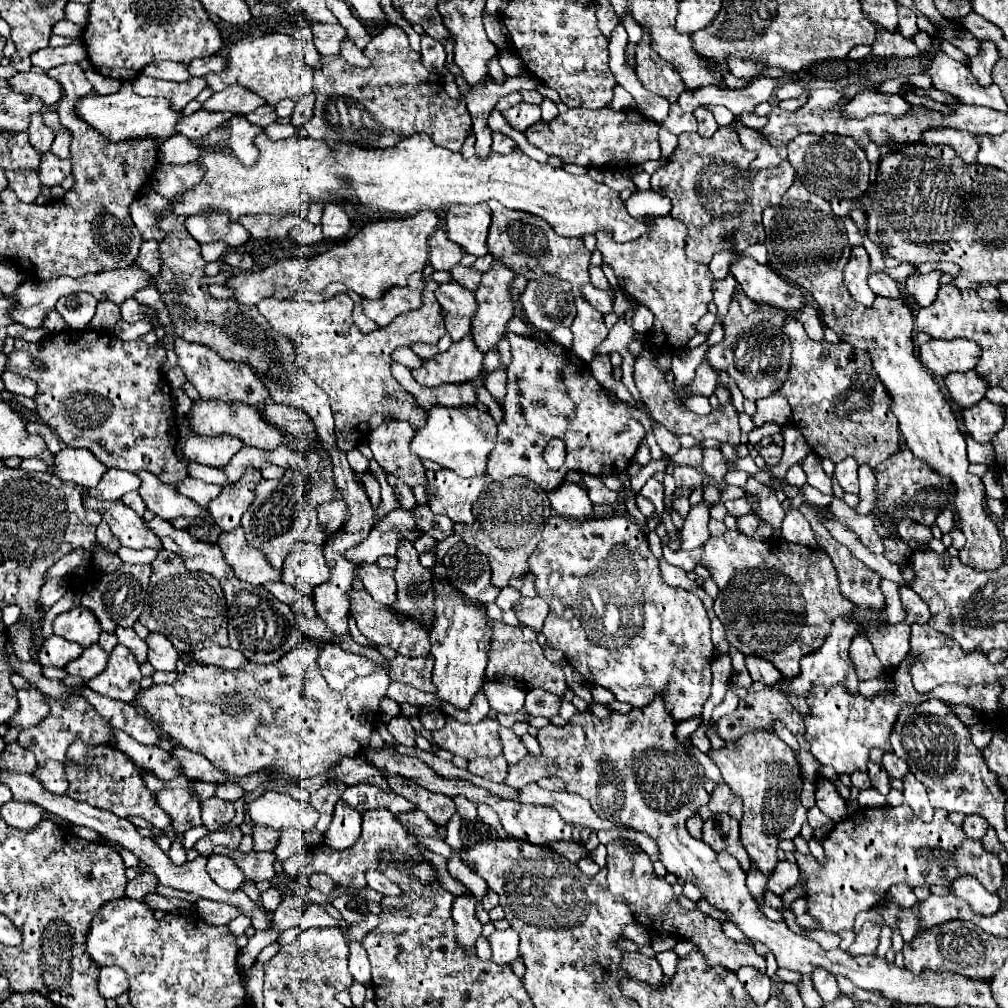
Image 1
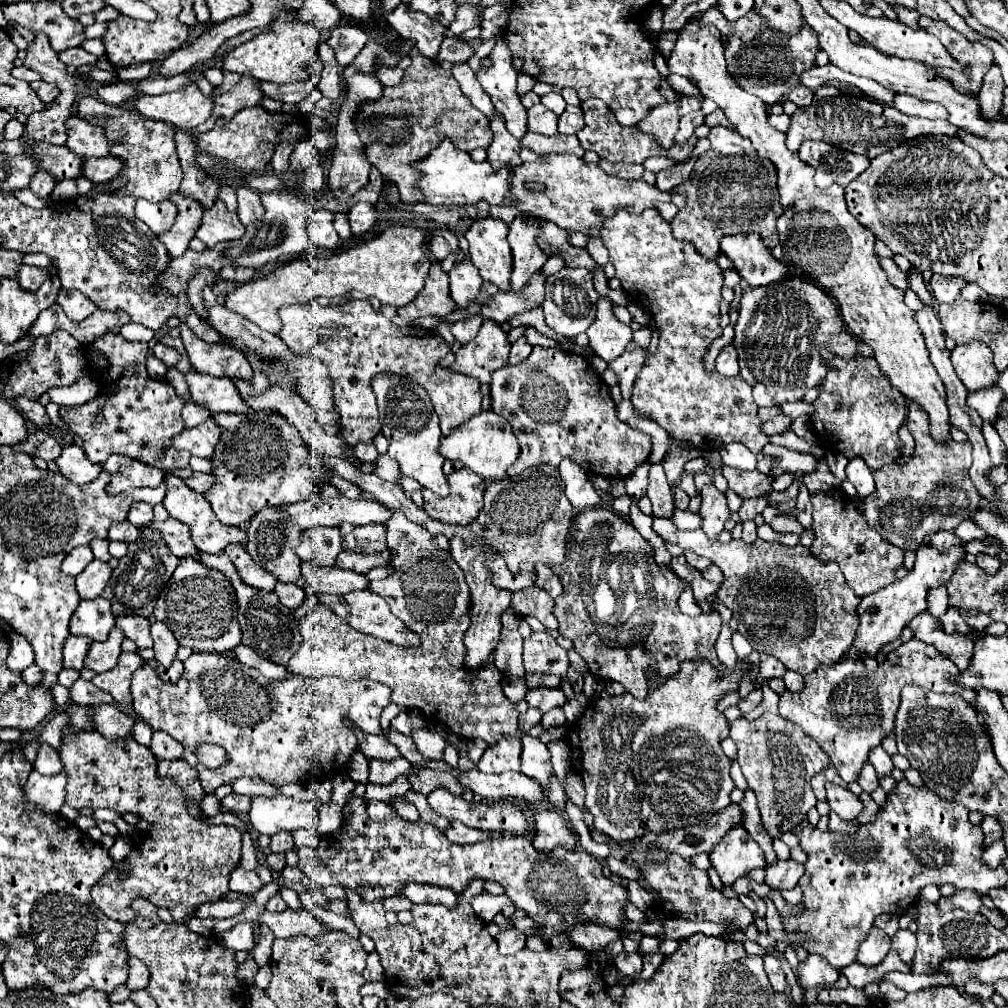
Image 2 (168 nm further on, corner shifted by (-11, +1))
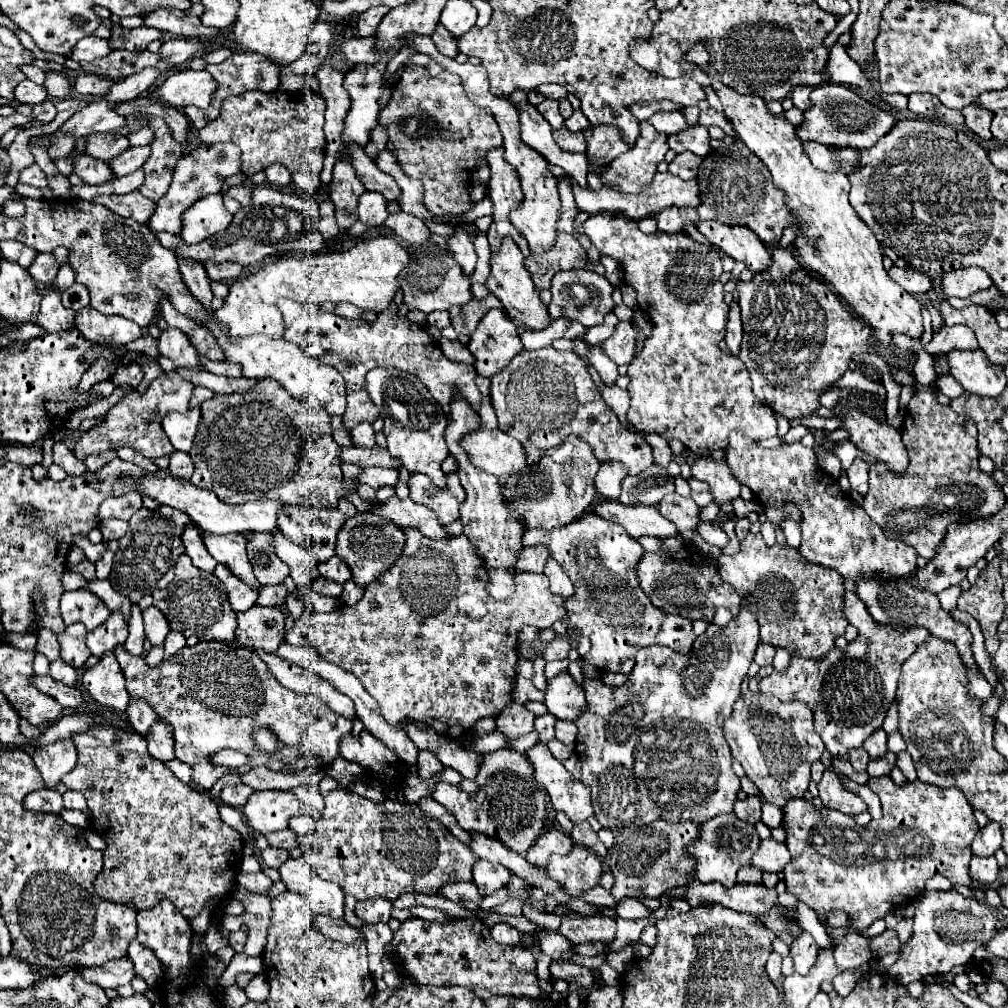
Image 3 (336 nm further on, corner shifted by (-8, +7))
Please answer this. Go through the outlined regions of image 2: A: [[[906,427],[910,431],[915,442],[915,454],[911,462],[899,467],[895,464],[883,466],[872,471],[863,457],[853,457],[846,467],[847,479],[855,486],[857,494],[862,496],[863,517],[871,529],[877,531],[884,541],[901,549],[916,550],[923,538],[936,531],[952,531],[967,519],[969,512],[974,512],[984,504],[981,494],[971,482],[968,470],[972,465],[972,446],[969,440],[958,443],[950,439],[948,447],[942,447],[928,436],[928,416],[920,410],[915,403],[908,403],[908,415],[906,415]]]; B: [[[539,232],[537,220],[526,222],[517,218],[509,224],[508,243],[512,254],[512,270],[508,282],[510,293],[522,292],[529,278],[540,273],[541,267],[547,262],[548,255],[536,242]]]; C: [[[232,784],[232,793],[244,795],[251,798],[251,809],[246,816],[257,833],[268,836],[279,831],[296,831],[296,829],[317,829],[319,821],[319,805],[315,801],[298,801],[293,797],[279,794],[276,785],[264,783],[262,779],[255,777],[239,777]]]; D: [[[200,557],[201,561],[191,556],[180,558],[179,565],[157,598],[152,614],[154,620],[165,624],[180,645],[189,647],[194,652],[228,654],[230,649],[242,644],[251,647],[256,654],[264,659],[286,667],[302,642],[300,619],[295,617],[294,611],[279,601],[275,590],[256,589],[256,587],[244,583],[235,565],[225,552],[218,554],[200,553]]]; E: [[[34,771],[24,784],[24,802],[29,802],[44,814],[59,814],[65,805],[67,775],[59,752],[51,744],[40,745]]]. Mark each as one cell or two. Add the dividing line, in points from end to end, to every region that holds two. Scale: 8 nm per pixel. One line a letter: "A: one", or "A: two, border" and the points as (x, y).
A: two, border (872, 471), (874, 488), (862, 498)
B: one
C: two, border (278, 794), (255, 795), (251, 798)
D: two, border (201, 560), (206, 566), (216, 568), (232, 586), (238, 604), (237, 621), (242, 643)
E: two, border (34, 770), (44, 775), (63, 774)

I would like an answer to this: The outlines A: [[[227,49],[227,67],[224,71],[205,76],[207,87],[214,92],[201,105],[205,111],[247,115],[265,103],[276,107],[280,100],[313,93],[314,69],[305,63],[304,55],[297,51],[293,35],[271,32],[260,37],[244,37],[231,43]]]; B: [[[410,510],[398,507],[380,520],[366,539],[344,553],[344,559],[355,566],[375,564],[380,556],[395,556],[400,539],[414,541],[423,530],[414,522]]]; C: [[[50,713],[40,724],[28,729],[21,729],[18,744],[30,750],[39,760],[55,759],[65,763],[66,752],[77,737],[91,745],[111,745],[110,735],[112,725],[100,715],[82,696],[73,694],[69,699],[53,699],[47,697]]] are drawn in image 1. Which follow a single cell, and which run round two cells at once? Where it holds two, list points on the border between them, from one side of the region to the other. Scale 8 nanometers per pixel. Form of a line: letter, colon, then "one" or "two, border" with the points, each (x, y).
A: two, border (214, 92), (230, 84), (239, 83), (254, 91), (265, 102)
B: one
C: one

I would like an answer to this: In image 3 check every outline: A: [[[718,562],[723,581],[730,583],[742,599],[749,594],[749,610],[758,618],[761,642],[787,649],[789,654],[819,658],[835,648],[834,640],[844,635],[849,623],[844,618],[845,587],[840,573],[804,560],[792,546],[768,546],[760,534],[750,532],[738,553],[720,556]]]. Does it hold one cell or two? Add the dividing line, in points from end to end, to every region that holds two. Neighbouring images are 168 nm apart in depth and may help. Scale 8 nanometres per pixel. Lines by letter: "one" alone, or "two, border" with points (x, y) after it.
A: one

